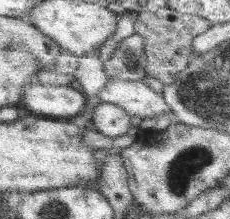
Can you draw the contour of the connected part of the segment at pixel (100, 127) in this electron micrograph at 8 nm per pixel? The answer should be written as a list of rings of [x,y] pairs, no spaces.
[[[104,102],[96,107],[92,120],[97,130],[109,138],[125,136],[133,128],[131,114],[113,103]]]

